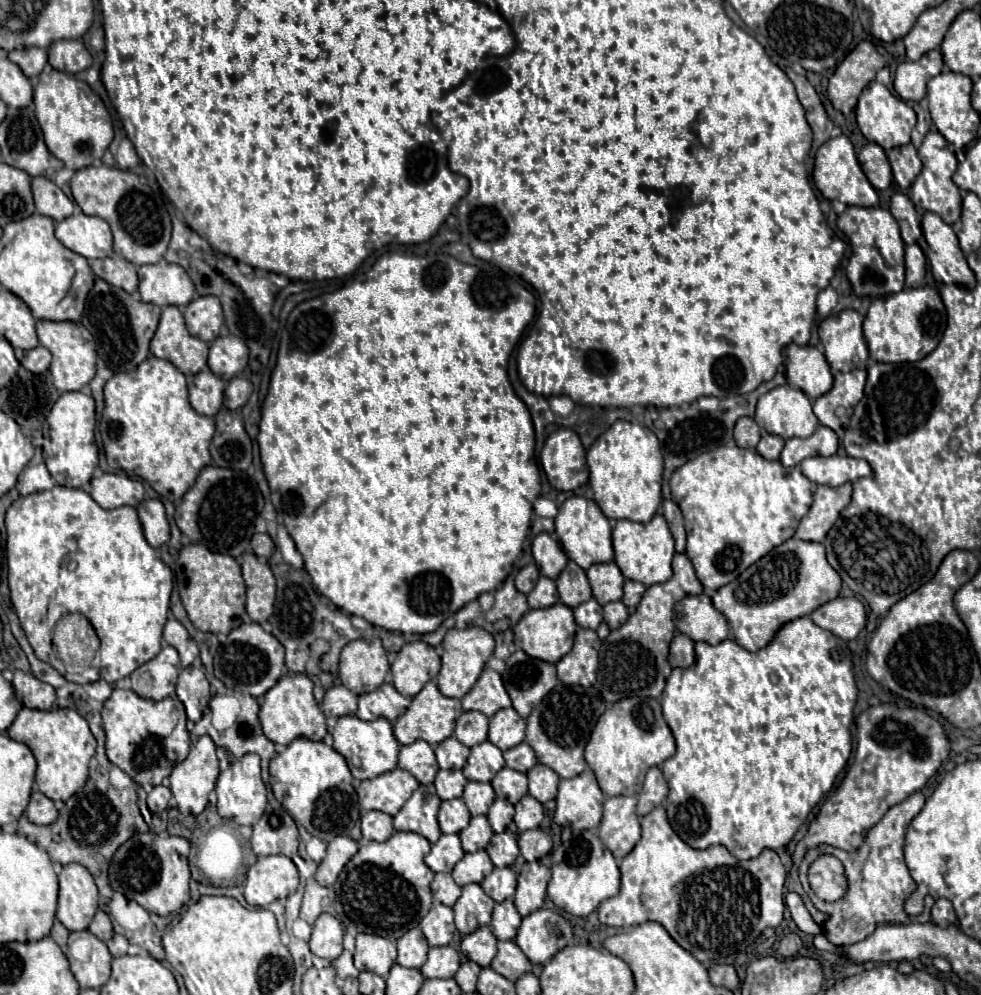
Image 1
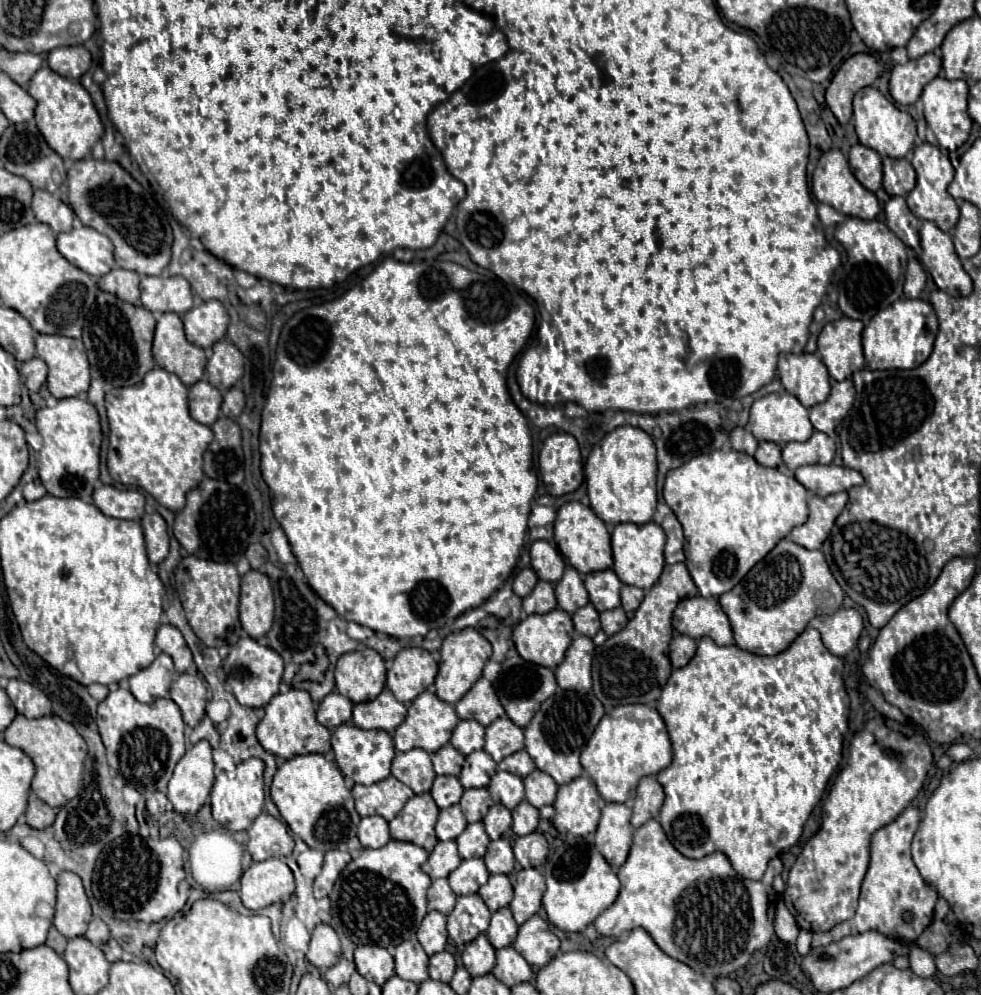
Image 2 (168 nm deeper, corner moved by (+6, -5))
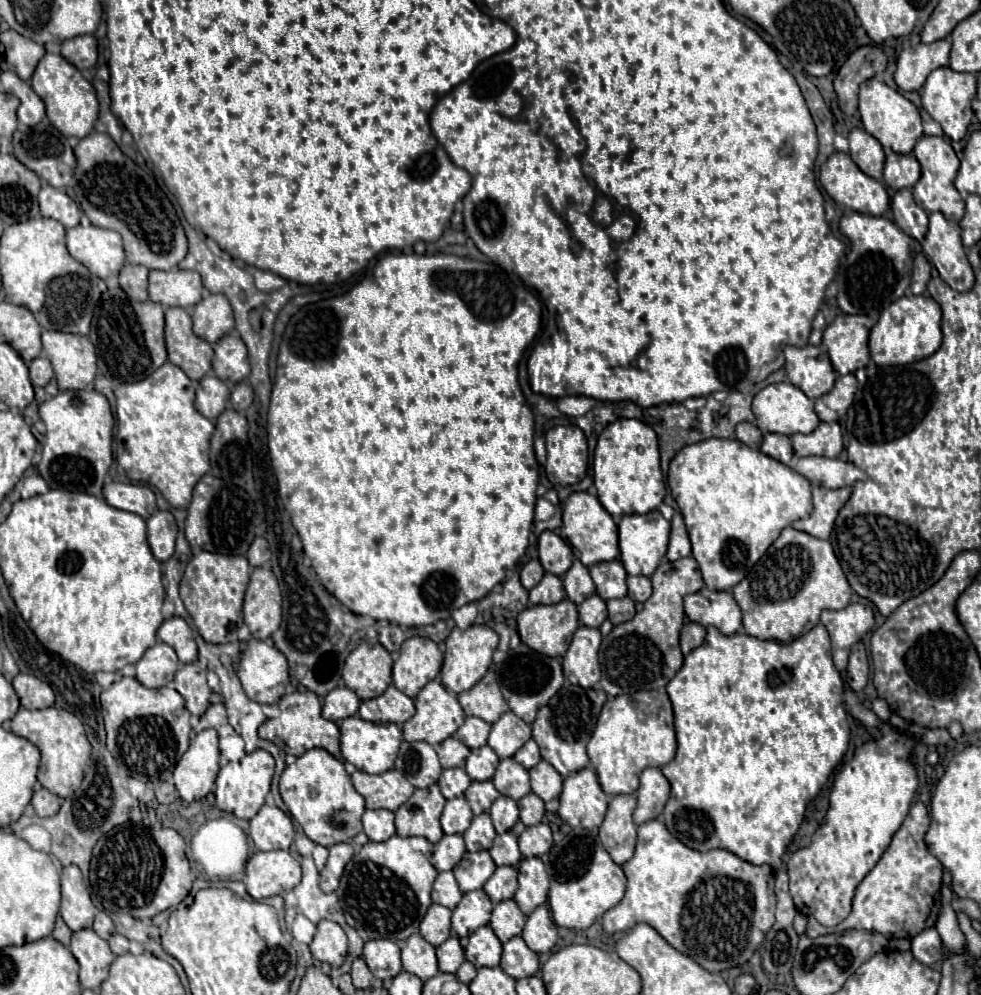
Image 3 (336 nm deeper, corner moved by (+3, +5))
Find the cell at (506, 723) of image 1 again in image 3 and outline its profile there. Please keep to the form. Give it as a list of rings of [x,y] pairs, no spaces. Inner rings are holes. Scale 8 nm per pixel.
[[[505,712],[495,724],[491,724],[487,744],[497,752],[499,758],[511,758],[529,738],[531,726],[513,712]]]

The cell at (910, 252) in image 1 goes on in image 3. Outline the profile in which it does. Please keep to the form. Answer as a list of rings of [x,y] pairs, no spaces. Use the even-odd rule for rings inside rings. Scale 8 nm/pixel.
[[[919,254],[913,262],[913,276],[911,276],[911,292],[913,294],[923,294],[927,288],[927,282],[931,278],[931,266],[923,254]]]

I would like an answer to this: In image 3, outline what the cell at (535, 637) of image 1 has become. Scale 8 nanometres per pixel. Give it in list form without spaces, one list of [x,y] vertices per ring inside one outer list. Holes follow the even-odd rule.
[[[563,598],[557,604],[549,606],[527,606],[521,616],[517,616],[517,630],[521,640],[533,648],[535,652],[541,652],[545,656],[563,656],[573,640],[575,630],[579,628],[579,618],[577,618],[577,606],[569,600]]]

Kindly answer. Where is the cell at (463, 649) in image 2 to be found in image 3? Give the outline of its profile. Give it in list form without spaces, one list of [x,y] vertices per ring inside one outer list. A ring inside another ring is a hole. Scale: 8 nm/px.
[[[473,624],[467,630],[453,628],[445,640],[445,660],[441,668],[443,686],[455,694],[469,690],[489,670],[491,656],[493,656],[493,650],[497,648],[497,642],[499,642],[499,636],[489,626],[483,626],[483,624]]]

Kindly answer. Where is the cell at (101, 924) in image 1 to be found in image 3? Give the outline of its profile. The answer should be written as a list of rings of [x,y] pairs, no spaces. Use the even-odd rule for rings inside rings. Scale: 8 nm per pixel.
[[[99,912],[95,916],[95,924],[93,924],[93,930],[101,936],[101,938],[109,938],[113,932],[115,932],[115,926],[113,926],[113,920],[105,914],[105,912]]]

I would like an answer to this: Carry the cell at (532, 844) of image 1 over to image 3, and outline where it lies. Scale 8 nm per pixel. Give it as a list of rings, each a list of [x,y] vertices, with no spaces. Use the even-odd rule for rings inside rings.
[[[547,824],[529,826],[519,836],[519,850],[525,858],[541,856],[541,854],[549,852],[551,846],[553,846],[553,836],[551,836],[551,828]]]

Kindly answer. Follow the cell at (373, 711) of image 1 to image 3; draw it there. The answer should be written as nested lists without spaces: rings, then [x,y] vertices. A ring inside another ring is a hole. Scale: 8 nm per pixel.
[[[393,684],[377,698],[363,700],[359,706],[359,716],[369,722],[395,722],[403,724],[415,714],[415,704],[409,696],[397,690]]]

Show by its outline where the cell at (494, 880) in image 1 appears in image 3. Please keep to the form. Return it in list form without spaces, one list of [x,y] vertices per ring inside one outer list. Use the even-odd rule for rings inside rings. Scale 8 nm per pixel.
[[[499,866],[495,874],[485,882],[483,890],[487,892],[493,904],[513,898],[517,890],[517,870],[511,866]]]

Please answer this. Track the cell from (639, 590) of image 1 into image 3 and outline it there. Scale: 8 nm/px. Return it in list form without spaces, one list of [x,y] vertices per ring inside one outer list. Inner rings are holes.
[[[627,576],[629,598],[633,602],[645,602],[651,596],[651,580],[647,576]]]

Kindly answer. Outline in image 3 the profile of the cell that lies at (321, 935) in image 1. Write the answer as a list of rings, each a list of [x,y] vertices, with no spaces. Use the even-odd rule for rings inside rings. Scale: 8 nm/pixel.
[[[321,920],[317,924],[317,934],[311,942],[311,954],[319,962],[329,962],[331,966],[341,966],[347,956],[347,936],[337,922]]]

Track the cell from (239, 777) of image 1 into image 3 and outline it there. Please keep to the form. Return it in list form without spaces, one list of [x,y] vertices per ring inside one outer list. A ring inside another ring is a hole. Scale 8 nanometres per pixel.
[[[255,750],[239,760],[237,768],[233,764],[225,764],[217,774],[217,808],[223,812],[231,812],[237,818],[251,820],[259,808],[265,804],[265,796],[271,788],[271,776],[275,772],[275,760],[267,750]]]

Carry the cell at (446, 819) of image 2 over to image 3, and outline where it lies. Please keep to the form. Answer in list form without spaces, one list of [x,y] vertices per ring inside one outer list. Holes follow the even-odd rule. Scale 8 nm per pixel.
[[[463,796],[447,800],[441,814],[441,828],[445,834],[463,834],[471,824],[471,808]]]

